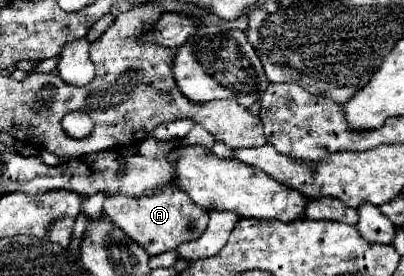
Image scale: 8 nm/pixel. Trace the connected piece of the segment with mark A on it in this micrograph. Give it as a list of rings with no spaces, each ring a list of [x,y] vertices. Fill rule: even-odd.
[[[168,187],[158,195],[148,195],[142,199],[114,195],[114,199],[104,201],[104,215],[132,241],[144,247],[148,255],[160,255],[164,251],[176,249],[180,243],[198,239],[208,223],[208,211],[194,205],[192,199],[178,187]]]

